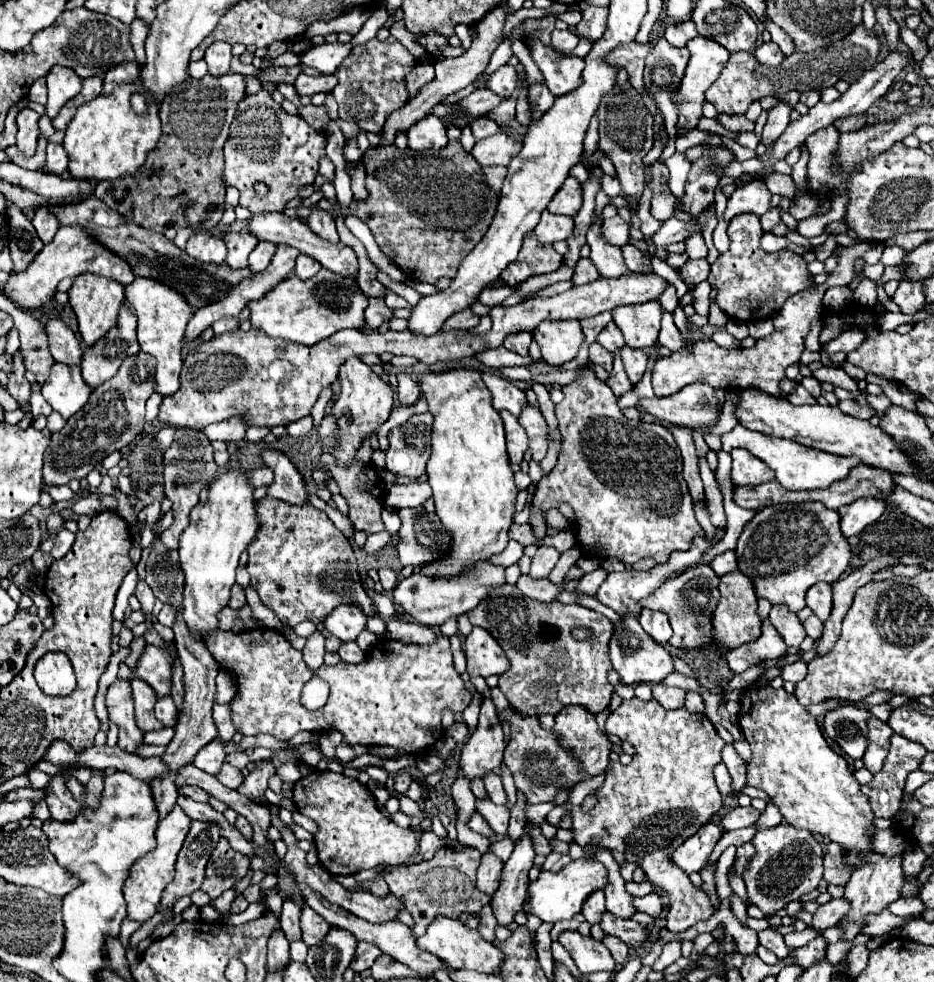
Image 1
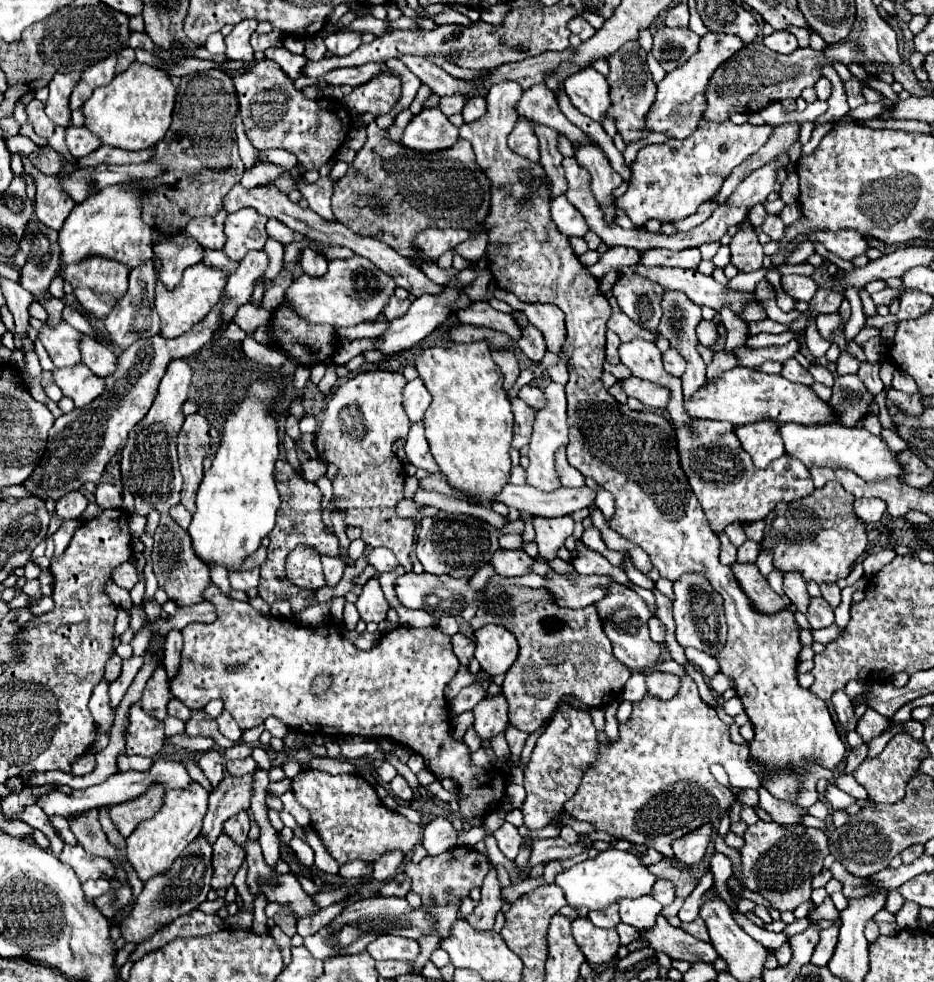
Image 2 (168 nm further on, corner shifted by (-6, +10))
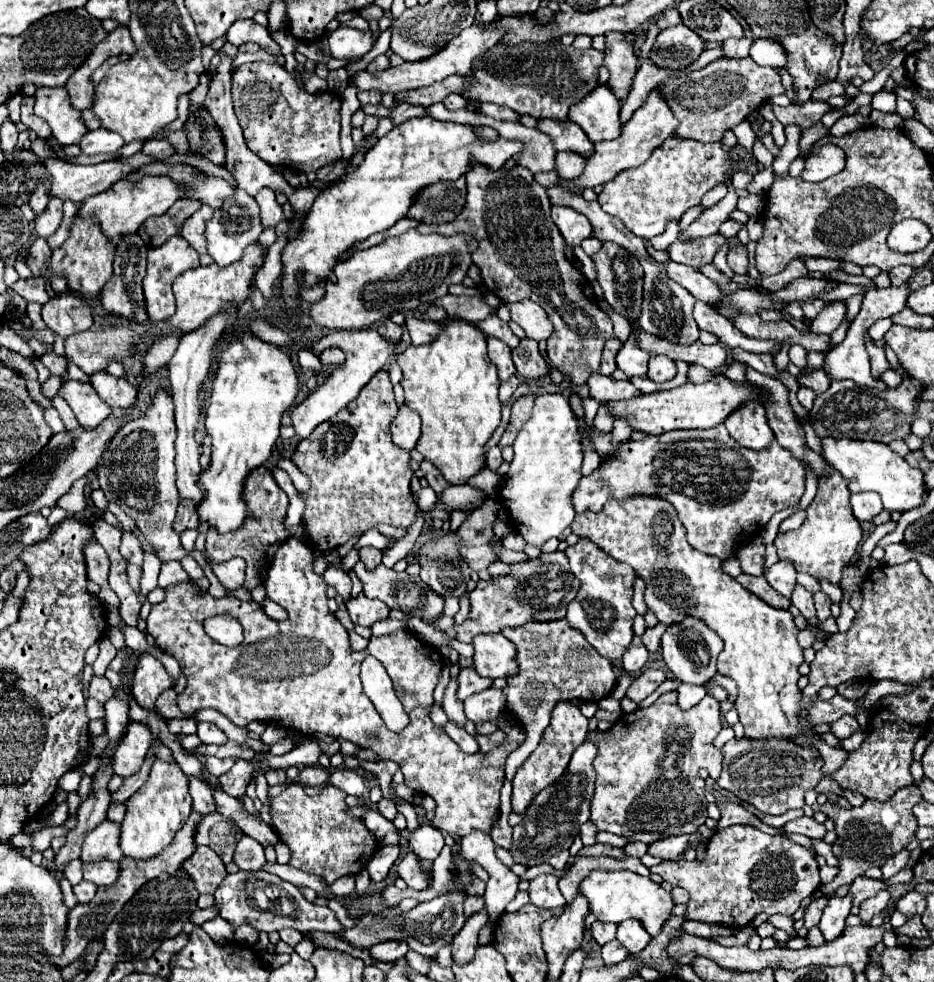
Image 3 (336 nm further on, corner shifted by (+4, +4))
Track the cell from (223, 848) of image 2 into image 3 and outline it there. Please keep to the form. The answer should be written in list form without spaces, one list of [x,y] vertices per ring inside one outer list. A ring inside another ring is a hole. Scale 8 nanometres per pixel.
[[[206,845],[198,847],[196,853],[188,861],[184,861],[182,867],[196,881],[196,889],[200,893],[214,893],[216,885],[220,885],[220,881],[228,875],[218,853]]]

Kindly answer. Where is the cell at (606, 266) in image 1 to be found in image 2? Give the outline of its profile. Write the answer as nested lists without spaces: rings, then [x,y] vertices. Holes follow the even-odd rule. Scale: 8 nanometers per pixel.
[[[582,143],[574,149],[574,157],[576,161],[586,167],[592,175],[592,193],[598,199],[598,205],[602,207],[604,215],[608,221],[612,219],[614,207],[610,205],[612,201],[612,189],[616,189],[622,183],[622,177],[610,167],[608,157],[604,155],[604,151],[594,145],[594,143]]]

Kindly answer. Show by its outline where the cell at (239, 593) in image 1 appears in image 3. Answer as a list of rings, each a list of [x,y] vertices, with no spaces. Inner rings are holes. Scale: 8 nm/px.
[[[234,557],[226,563],[214,563],[212,565],[214,575],[218,577],[218,581],[228,589],[234,591],[238,587],[244,585],[244,571],[246,571],[246,561],[240,557]]]

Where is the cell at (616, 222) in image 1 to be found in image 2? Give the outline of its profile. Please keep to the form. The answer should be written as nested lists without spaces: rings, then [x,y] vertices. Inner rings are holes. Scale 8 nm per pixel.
[[[702,121],[698,123],[694,135],[682,141],[668,139],[666,143],[648,145],[640,149],[632,161],[632,179],[628,181],[626,193],[616,199],[616,205],[638,227],[646,225],[650,219],[658,219],[660,223],[686,219],[694,215],[706,199],[718,193],[718,187],[722,187],[726,181],[726,175],[730,175],[730,171],[752,153],[756,153],[768,141],[770,133],[770,125],[752,127],[750,123],[734,125],[732,121]]]

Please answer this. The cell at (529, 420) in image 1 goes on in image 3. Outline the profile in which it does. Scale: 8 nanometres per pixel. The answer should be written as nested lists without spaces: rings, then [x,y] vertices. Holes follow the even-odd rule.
[[[512,375],[508,381],[500,383],[500,401],[508,403],[512,399],[512,395],[514,395],[514,391],[516,391],[518,385],[520,385],[520,379],[516,375]]]

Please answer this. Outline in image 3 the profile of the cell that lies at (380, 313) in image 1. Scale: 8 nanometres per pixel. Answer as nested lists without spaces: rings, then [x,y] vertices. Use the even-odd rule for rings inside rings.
[[[384,321],[380,327],[378,327],[378,331],[384,335],[384,337],[388,337],[390,341],[400,341],[400,337],[402,337],[402,327],[400,325],[396,325],[394,321]]]

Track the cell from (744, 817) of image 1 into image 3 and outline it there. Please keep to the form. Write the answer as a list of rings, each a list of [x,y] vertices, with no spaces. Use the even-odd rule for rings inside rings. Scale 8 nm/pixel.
[[[800,817],[800,819],[794,819],[794,821],[788,821],[784,825],[784,829],[788,833],[800,833],[800,835],[806,835],[810,839],[822,839],[824,833],[826,833],[826,827],[818,821],[814,821],[812,817]]]

